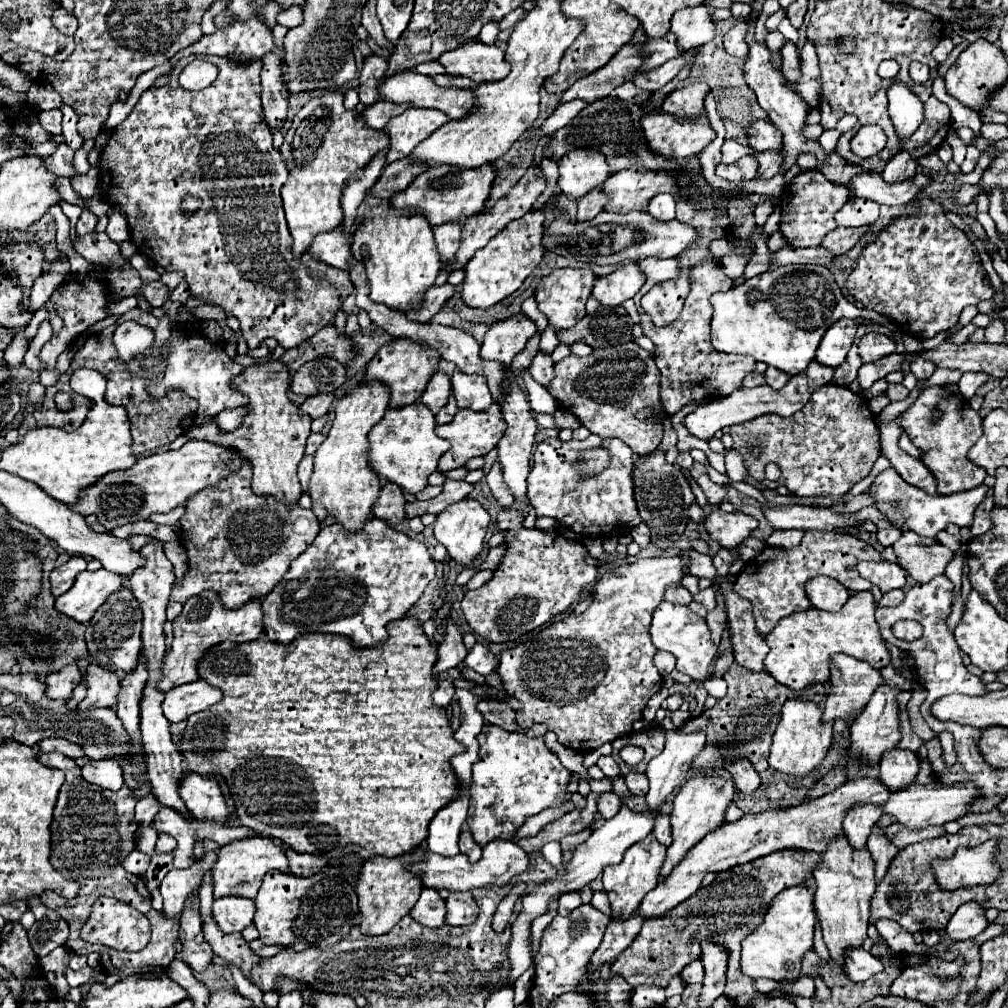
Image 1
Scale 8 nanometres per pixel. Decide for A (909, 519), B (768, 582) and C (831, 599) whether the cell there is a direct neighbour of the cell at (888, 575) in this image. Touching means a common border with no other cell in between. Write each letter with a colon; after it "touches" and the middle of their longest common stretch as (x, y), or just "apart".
A: apart
B: touches (860, 574)
C: apart

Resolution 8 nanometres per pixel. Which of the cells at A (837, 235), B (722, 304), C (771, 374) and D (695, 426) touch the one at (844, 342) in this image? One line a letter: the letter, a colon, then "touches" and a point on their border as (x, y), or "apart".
A: apart
B: touches (826, 331)
C: apart
D: touches (824, 364)

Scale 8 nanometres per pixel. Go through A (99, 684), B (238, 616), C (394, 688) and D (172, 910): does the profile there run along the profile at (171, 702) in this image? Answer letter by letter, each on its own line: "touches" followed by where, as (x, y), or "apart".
A: apart
B: touches (181, 684)
C: touches (214, 686)
D: apart

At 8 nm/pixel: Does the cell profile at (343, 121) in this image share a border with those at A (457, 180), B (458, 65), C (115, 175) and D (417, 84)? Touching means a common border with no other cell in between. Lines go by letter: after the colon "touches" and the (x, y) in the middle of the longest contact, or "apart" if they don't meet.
A: apart
B: apart
C: touches (282, 187)
D: apart

